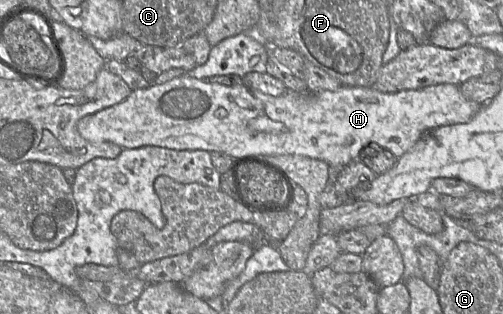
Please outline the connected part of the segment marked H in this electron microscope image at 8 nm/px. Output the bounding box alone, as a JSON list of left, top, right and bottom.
[77,74,483,172]

